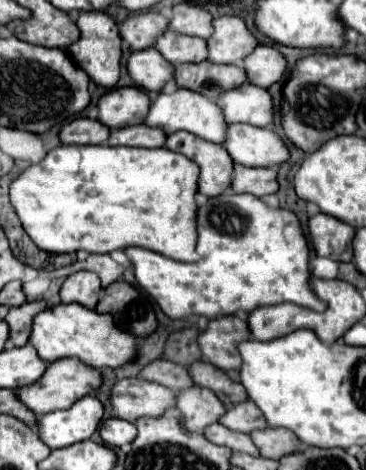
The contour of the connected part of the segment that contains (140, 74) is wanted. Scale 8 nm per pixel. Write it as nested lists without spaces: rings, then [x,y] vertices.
[[[154,49],[134,51],[128,59],[130,77],[146,91],[162,91],[162,87],[172,79],[174,65],[164,61],[164,57]]]

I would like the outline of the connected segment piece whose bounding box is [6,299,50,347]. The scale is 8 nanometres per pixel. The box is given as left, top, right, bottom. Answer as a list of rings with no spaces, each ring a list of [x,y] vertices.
[[[40,299],[40,301],[28,301],[20,307],[12,307],[6,315],[6,323],[10,325],[10,339],[8,343],[12,347],[22,347],[28,343],[30,333],[32,333],[32,317],[40,313],[40,309],[48,309],[50,303]]]

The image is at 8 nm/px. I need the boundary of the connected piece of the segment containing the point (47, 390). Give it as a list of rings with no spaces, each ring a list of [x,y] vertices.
[[[60,359],[60,361],[48,363],[48,369],[46,369],[46,373],[42,375],[42,379],[38,383],[18,389],[18,397],[22,399],[22,403],[30,411],[34,411],[40,417],[40,415],[52,413],[56,409],[72,407],[74,401],[94,393],[100,385],[102,385],[102,373],[98,369],[86,365],[86,363],[78,361],[78,359]]]

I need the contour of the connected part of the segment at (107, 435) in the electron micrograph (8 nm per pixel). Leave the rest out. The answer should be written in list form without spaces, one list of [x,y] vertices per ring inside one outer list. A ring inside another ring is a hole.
[[[110,417],[108,421],[102,423],[100,437],[110,447],[122,447],[136,439],[136,425],[130,421],[124,421],[120,417]]]

